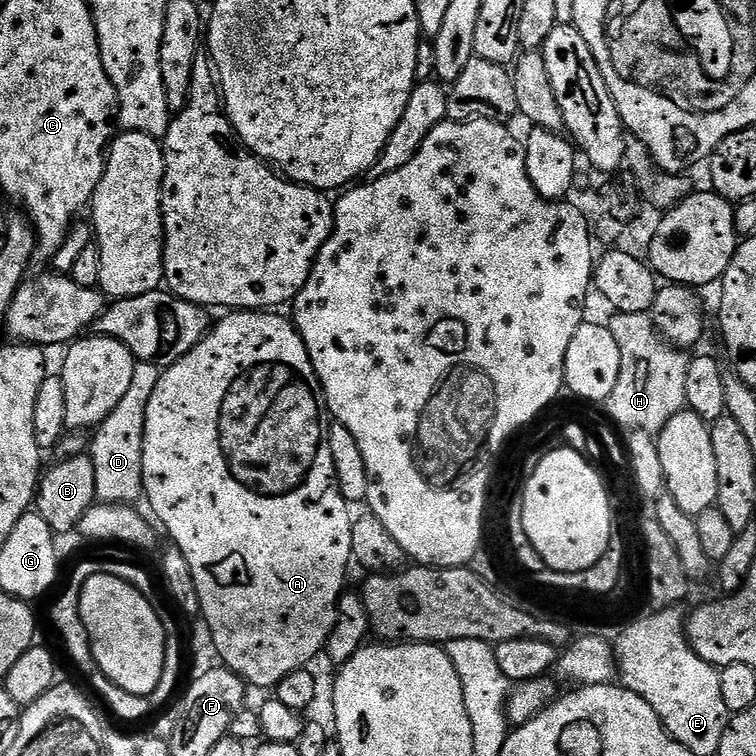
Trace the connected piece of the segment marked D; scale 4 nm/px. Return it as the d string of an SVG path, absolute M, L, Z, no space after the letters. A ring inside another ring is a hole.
M137 363L130 390L126 390L122 402L118 402L118 406L114 406L112 413L95 429L96 437L90 440L90 455L94 462L97 501L106 504L132 504L136 499L141 499L144 490L142 450L146 406L150 402L150 394L154 394L154 386L158 386L161 371L158 364Z

